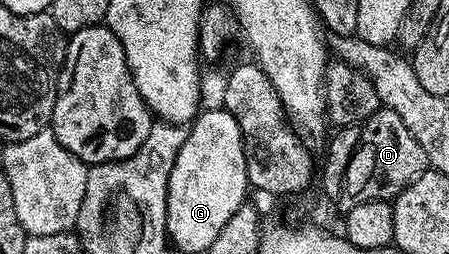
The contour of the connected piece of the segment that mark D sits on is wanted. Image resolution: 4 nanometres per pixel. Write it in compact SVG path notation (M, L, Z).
M379 108L371 118L367 118L365 122L361 123L360 129L362 135L358 141L358 147L356 152L352 152L352 160L348 160L348 168L342 177L340 203L342 202L343 211L356 208L356 204L365 202L390 202L397 198L399 192L404 188L408 188L408 184L412 184L420 175L426 173L430 165L428 156L424 156L424 148L420 148L420 144L416 144L416 136L412 136L412 132L408 132L404 120L400 120L400 116L396 116L396 112Z

